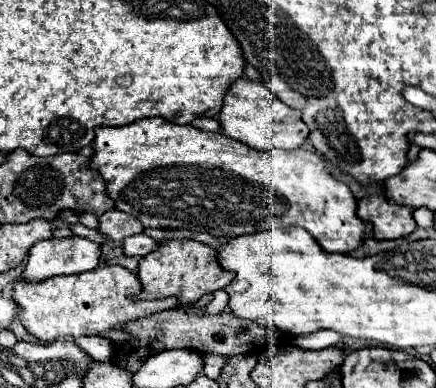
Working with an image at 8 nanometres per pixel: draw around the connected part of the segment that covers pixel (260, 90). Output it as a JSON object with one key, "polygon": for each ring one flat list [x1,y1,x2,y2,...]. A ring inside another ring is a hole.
{"polygon":[[246,76,236,78,236,82,228,88,222,110,218,114,218,122,228,138,238,140,256,150,270,148,292,150,298,148,308,136,308,126,302,122,300,110,288,108,262,80,254,82]]}

